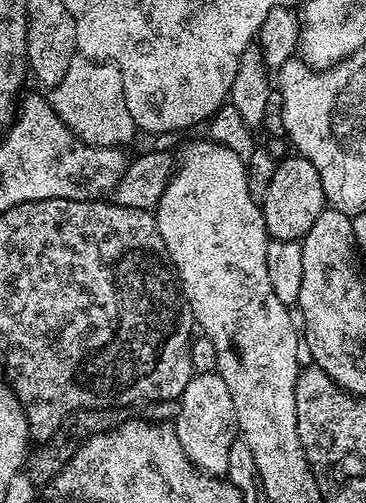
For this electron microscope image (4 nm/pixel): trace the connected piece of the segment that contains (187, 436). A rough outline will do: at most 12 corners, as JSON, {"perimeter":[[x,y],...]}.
{"perimeter":[[198,372],[173,423],[198,470],[226,476],[234,401],[217,372]]}

